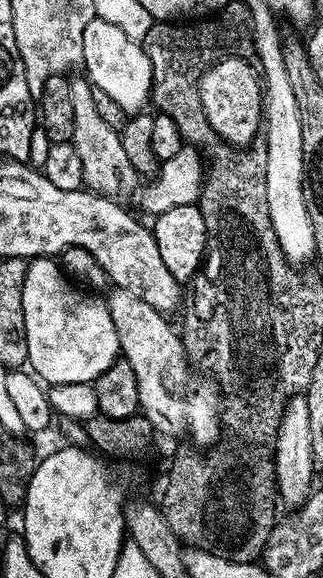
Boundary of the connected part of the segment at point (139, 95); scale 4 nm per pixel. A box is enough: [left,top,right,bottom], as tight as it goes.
[82,17,152,112]

